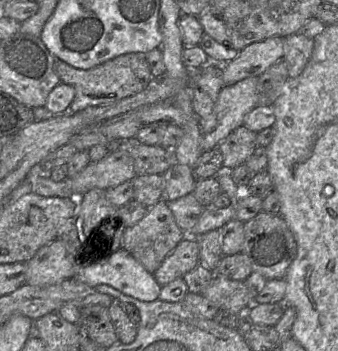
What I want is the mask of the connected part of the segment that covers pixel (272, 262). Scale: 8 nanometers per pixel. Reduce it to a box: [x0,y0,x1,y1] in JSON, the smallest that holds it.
[240,211,297,280]

